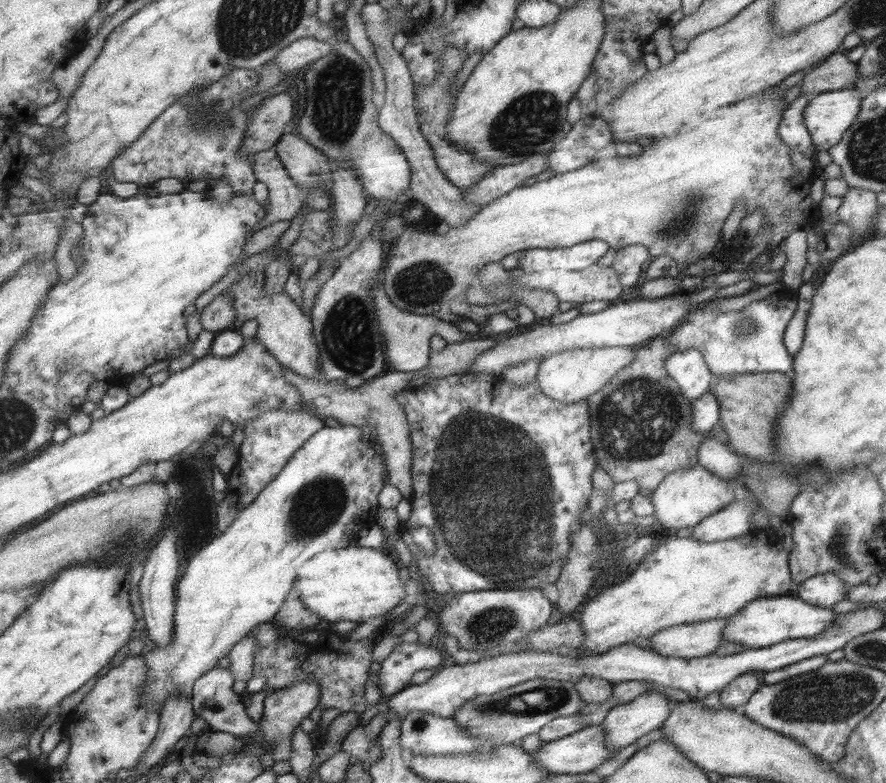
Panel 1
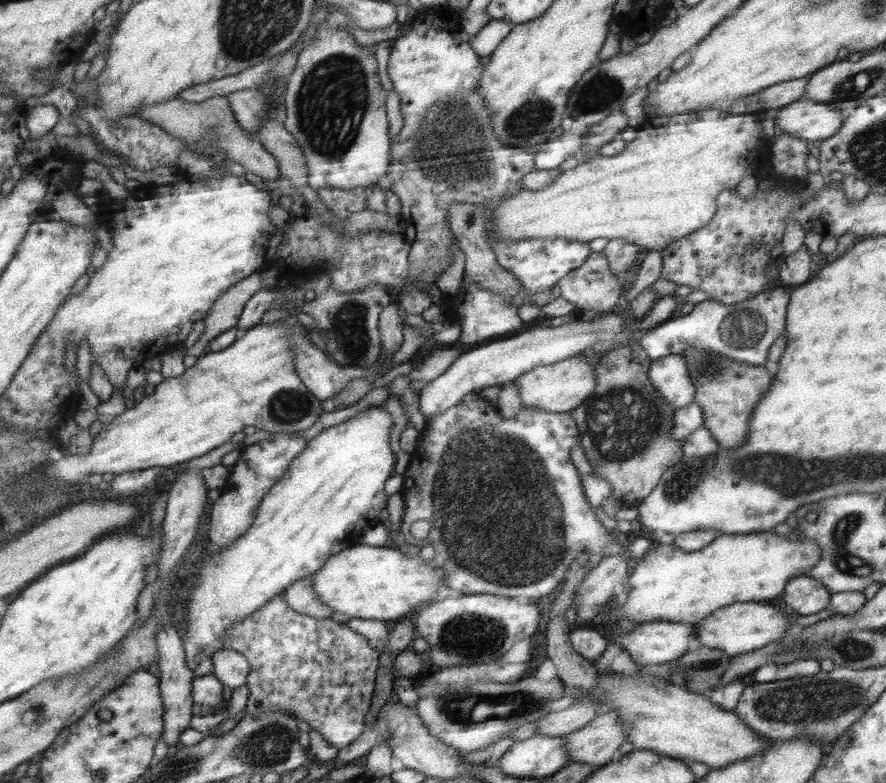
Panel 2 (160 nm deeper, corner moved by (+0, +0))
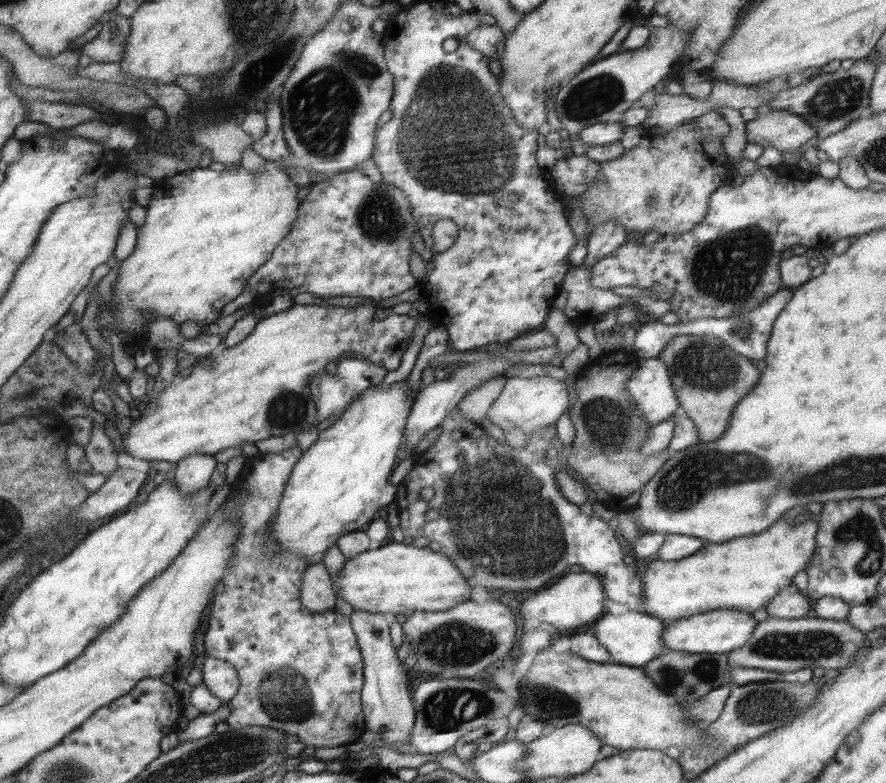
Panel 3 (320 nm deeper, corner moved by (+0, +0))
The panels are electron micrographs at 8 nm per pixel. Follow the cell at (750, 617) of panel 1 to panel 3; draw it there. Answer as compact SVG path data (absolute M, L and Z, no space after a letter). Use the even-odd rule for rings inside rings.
M731 608L709 610L707 612L689 615L671 624L663 626L660 639L667 650L682 650L693 653L729 653L739 648L757 626L757 621L750 615Z

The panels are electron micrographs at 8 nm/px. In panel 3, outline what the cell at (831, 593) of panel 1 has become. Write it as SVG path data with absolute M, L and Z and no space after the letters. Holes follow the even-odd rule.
M792 584L778 592L765 606L765 612L771 618L792 619L810 616L811 606L805 595Z

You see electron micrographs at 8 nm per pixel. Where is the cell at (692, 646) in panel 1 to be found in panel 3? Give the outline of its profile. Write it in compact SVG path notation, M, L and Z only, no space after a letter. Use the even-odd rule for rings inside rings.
M627 611L617 615L605 612L593 622L591 634L593 633L596 641L610 654L611 662L629 667L642 667L653 657L667 650L660 639L663 626L665 624L661 619L637 611Z

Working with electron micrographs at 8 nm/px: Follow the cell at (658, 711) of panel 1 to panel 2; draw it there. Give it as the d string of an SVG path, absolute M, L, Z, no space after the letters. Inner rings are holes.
M602 711L581 728L562 735L562 738L564 738L566 756L568 756L566 762L581 762L581 764L601 767L610 760L611 755L617 750L617 747L625 742L626 734L614 712Z

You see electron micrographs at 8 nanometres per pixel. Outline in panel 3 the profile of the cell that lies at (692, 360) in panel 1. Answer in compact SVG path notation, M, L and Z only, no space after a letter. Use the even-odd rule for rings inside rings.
M657 357L639 362L623 388L649 426L669 419L678 406L667 370Z

